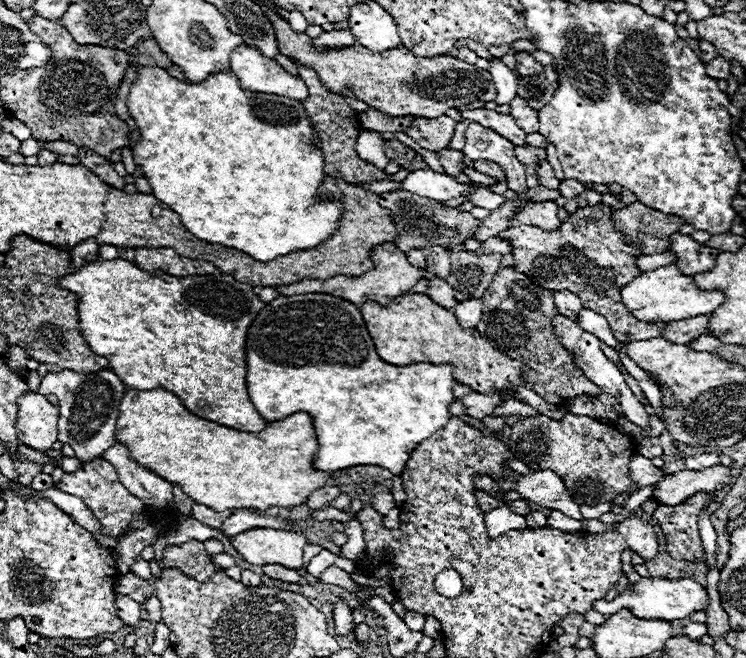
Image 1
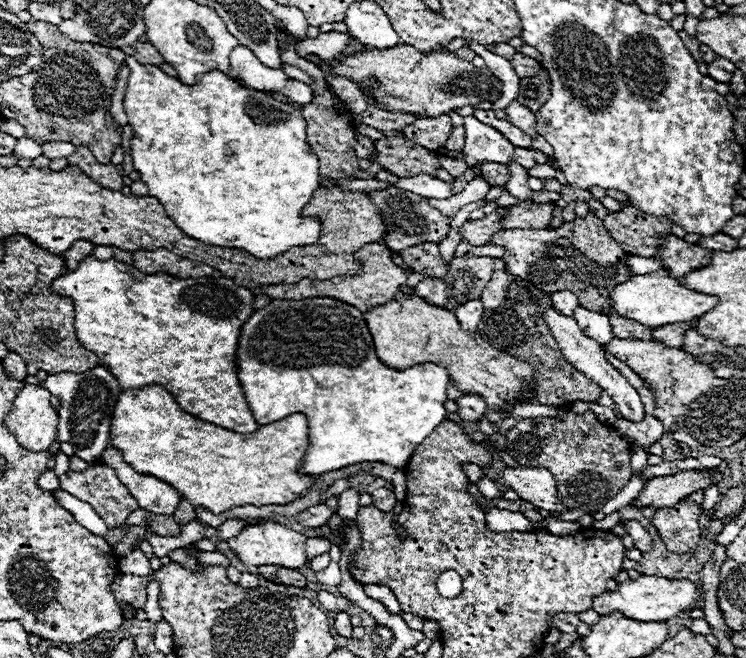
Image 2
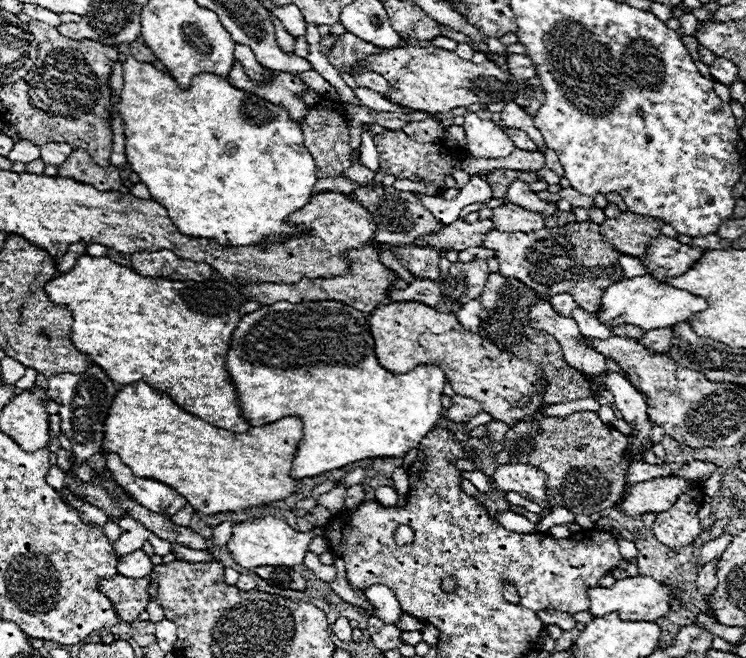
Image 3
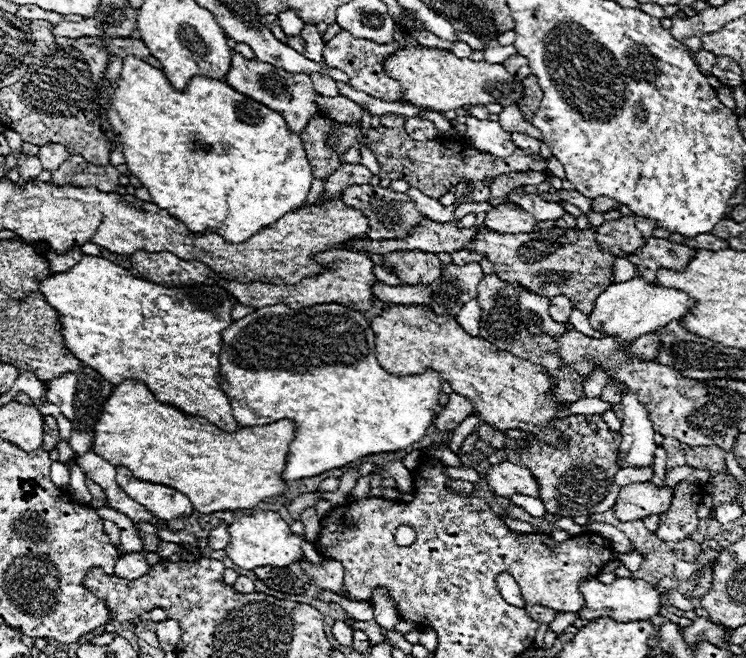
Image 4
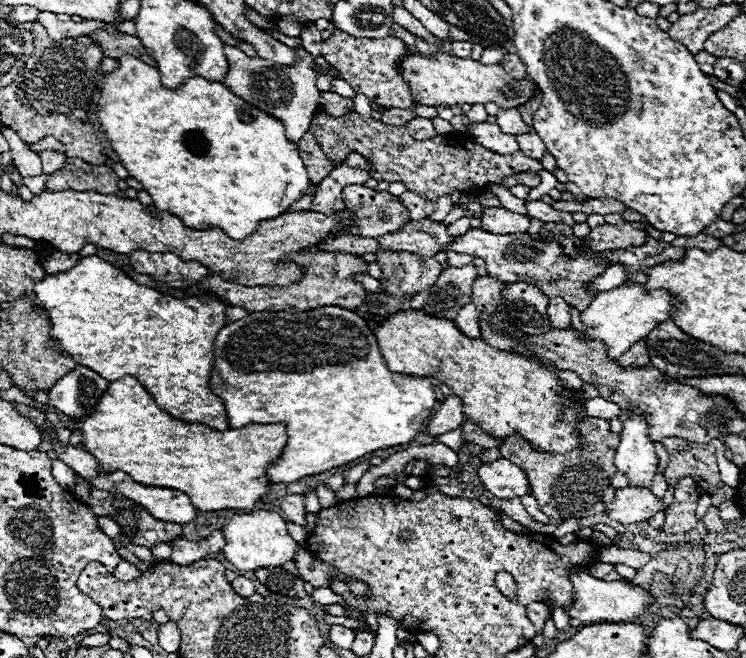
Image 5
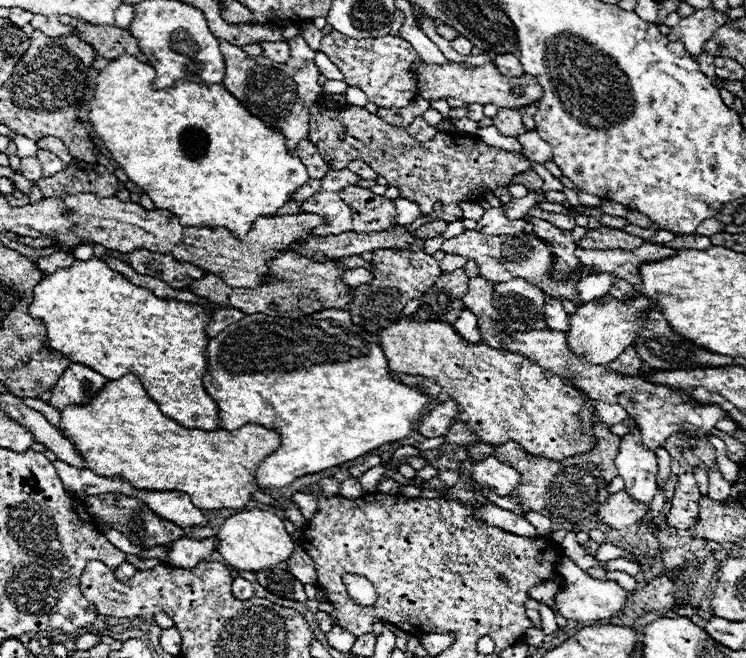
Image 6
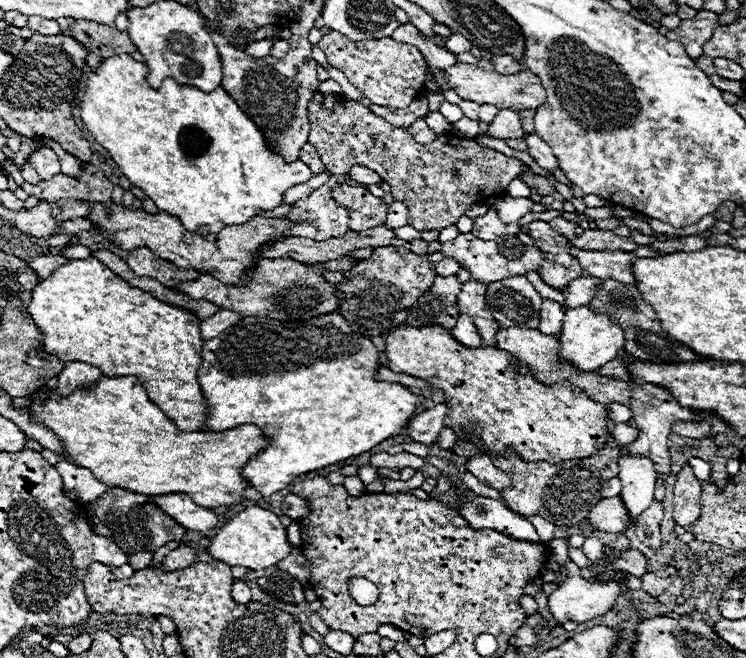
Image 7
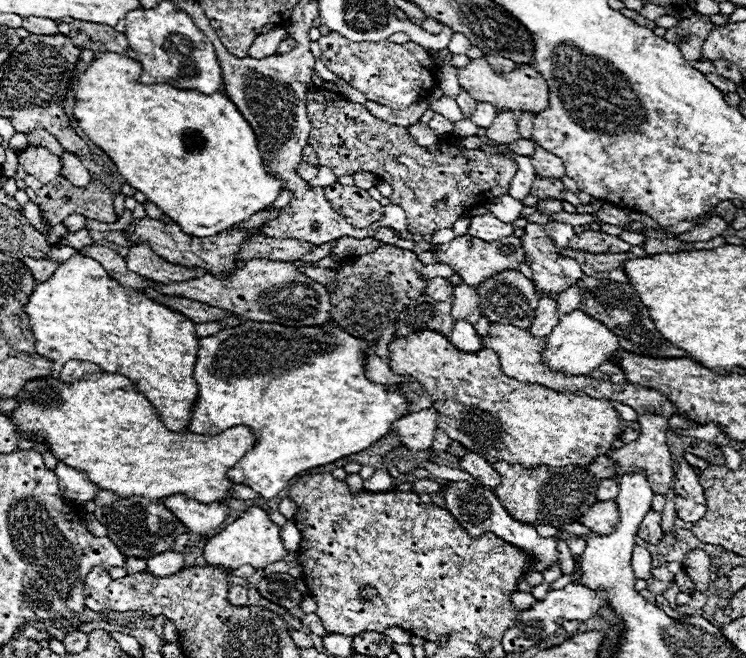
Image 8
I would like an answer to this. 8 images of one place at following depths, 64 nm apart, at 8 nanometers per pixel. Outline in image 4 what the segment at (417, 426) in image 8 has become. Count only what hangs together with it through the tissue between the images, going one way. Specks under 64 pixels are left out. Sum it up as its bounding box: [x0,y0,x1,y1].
[434,394,472,432]

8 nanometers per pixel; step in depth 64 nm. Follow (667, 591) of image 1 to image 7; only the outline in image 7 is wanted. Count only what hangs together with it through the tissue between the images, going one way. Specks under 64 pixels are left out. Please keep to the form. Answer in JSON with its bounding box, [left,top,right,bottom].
[548,562,620,624]

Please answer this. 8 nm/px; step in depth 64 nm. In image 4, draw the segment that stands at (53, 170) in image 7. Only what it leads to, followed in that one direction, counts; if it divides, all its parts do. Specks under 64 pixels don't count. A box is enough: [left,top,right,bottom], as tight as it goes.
[38,144,70,172]

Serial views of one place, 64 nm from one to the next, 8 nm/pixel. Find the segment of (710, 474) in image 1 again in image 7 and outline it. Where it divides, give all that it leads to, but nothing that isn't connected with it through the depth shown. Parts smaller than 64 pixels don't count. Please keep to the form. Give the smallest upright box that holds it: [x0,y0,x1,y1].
[588,496,628,532]

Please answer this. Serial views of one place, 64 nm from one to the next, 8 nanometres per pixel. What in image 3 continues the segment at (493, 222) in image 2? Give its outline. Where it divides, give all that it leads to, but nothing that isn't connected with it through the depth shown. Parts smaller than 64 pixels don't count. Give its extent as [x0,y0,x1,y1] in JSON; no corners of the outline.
[414,220,492,250]

